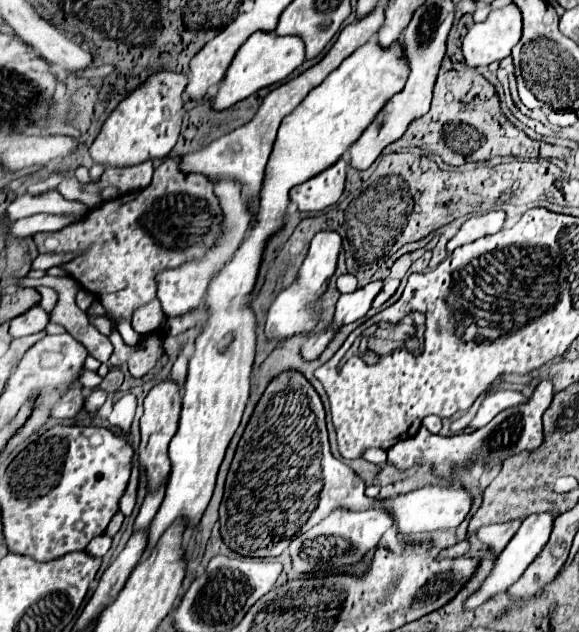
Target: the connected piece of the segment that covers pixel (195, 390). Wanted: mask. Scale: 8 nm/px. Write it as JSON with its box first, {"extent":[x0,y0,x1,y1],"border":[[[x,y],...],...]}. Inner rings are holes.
{"extent":[144,39,408,557],"border":[[[370,39],[370,43],[346,57],[344,63],[332,71],[320,87],[310,91],[296,111],[292,111],[282,121],[270,161],[266,165],[256,221],[230,263],[226,263],[208,285],[204,303],[208,321],[202,333],[196,337],[196,349],[188,363],[180,425],[174,439],[170,441],[172,471],[166,497],[148,527],[148,547],[144,557],[150,555],[164,529],[176,519],[196,525],[212,497],[218,467],[234,431],[240,425],[250,393],[250,375],[256,353],[256,317],[250,309],[252,291],[266,243],[284,227],[290,189],[332,167],[362,135],[364,127],[372,123],[384,103],[404,89],[406,77],[408,61],[402,57],[402,45],[394,43],[392,47],[382,49],[376,39]]]}

